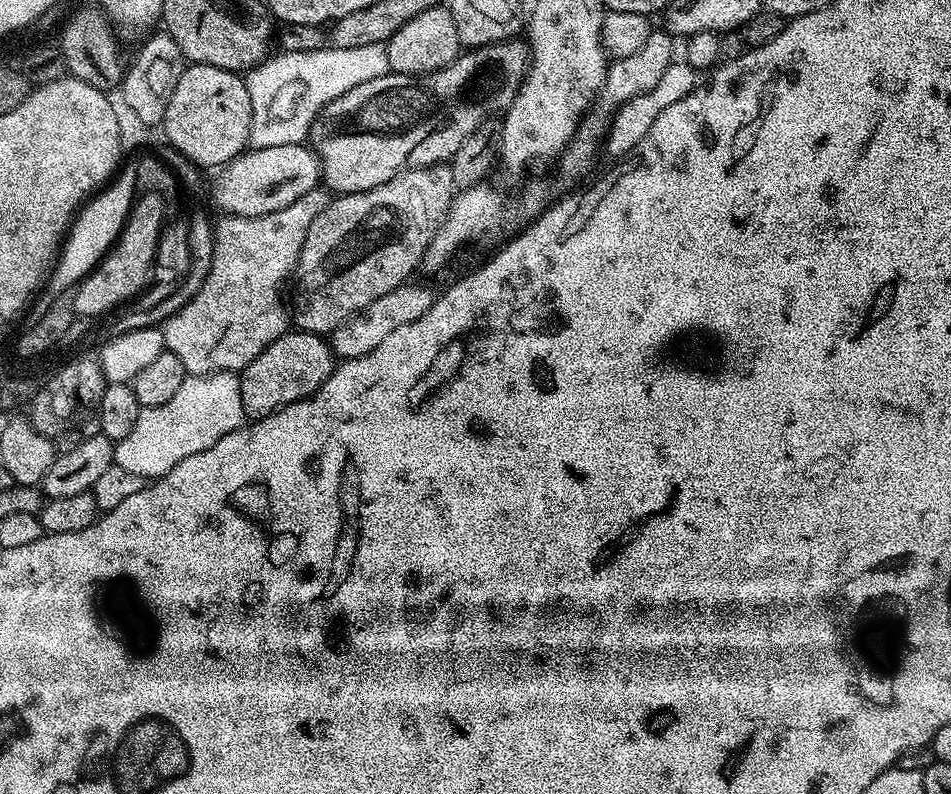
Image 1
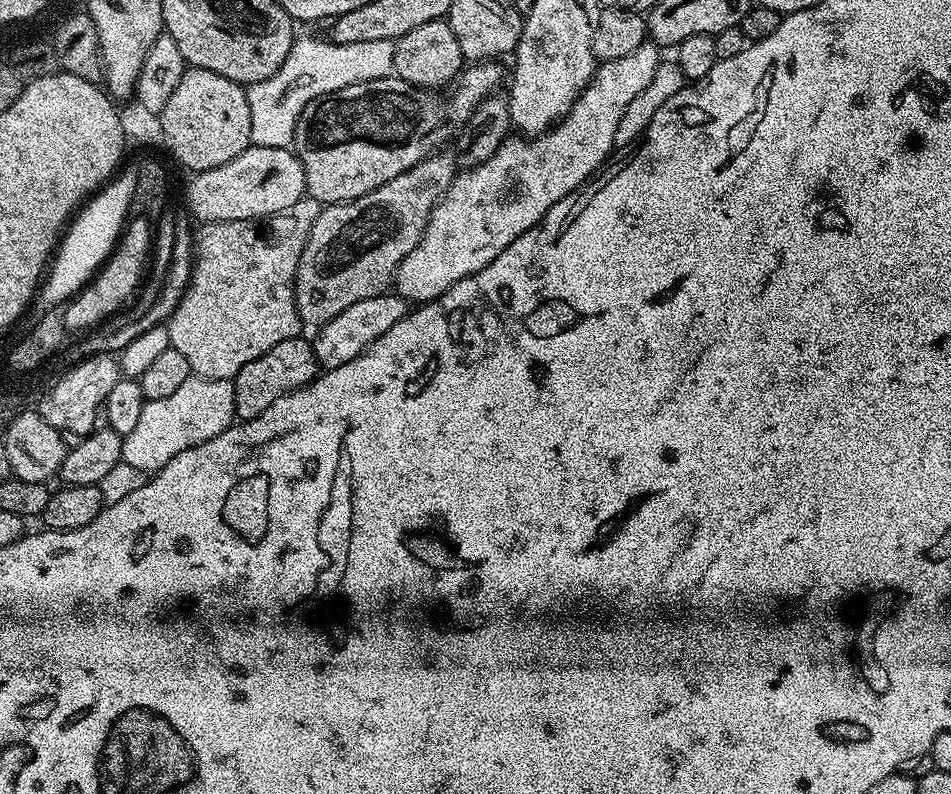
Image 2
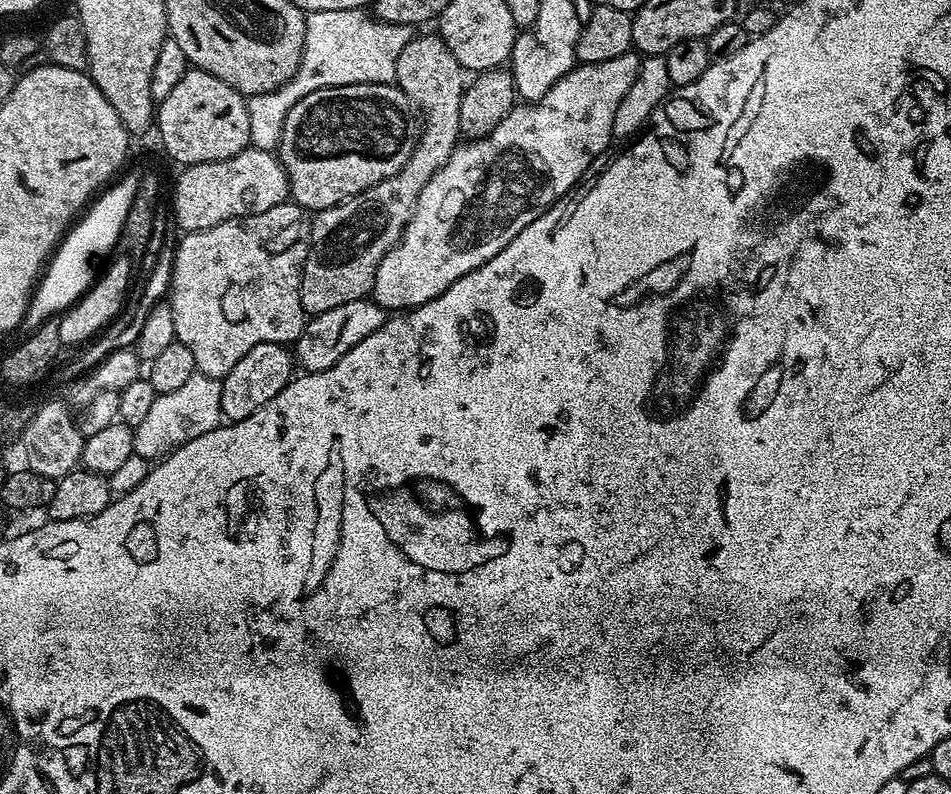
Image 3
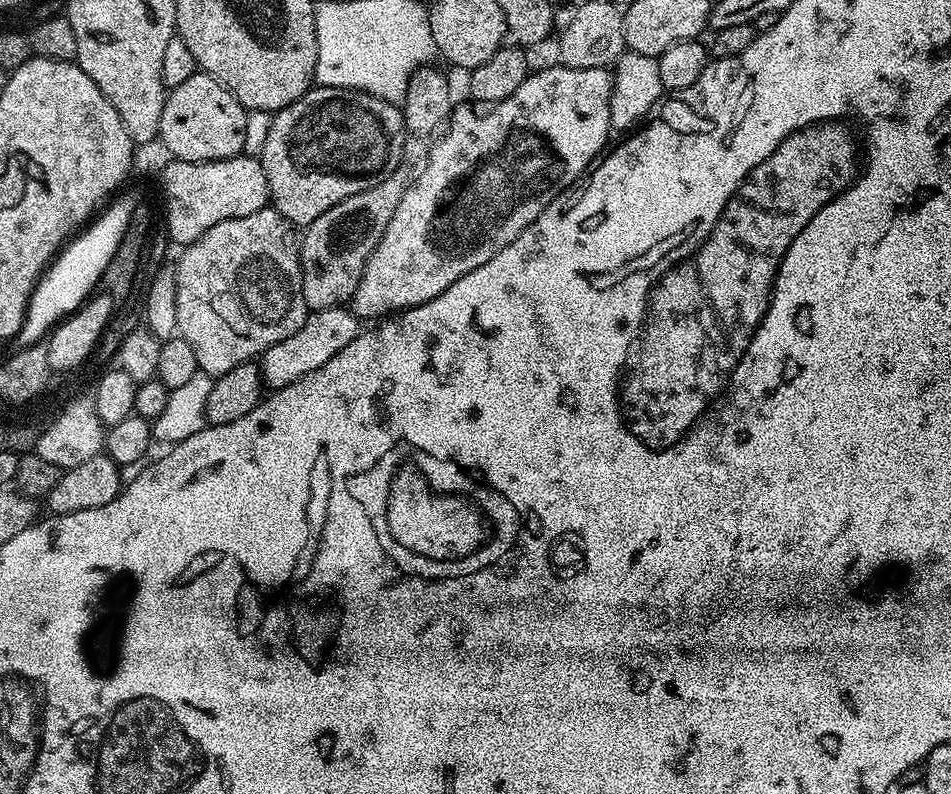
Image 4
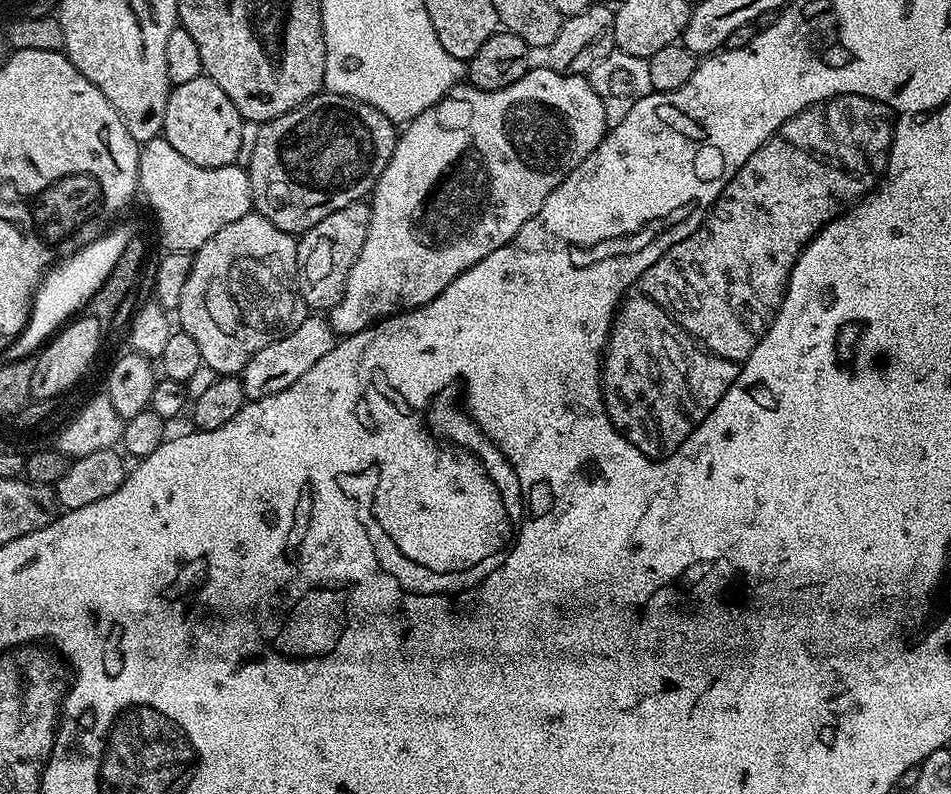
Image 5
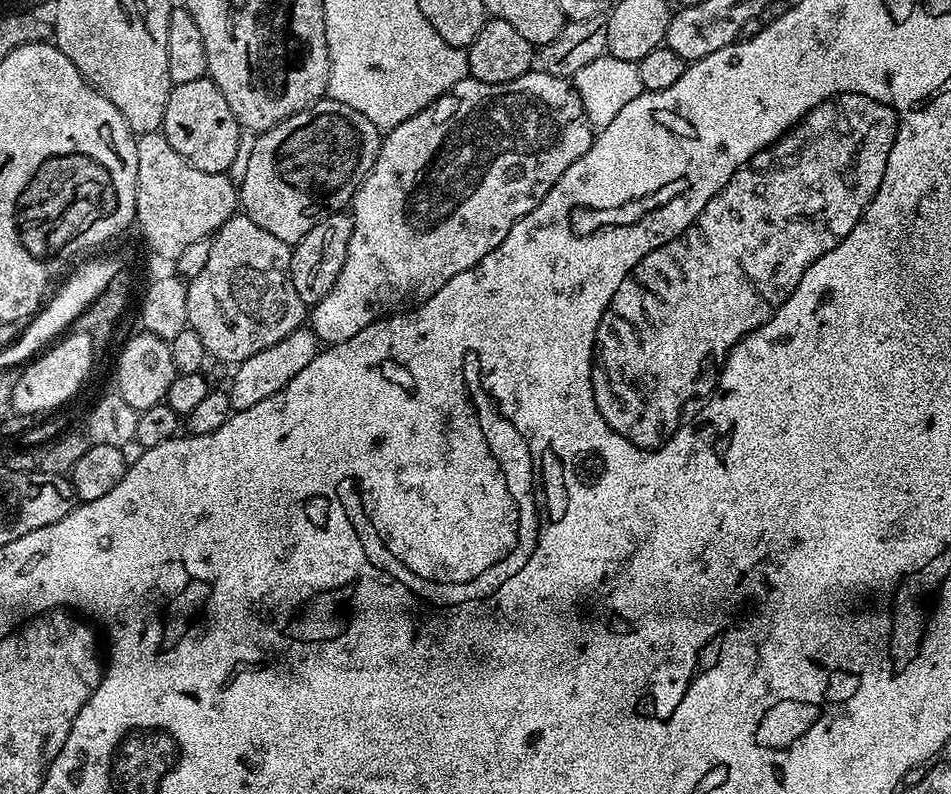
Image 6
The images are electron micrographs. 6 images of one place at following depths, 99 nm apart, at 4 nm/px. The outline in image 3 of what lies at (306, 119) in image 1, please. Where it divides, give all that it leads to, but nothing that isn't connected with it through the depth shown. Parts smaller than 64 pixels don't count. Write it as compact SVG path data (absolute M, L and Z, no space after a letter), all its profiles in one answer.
M365 9L322 10L305 15L304 49L296 73L278 90L247 97L250 114L250 145L272 152L280 147L282 126L298 101L314 90L347 84L390 84L396 79L398 54L413 38L413 29L387 24L373 18Z

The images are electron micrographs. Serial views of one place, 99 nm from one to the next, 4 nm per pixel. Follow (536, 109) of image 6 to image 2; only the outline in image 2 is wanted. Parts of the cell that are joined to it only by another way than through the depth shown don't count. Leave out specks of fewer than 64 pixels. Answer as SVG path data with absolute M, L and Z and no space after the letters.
M645 38L634 54L603 61L591 82L550 130L531 139L513 135L502 141L486 162L457 171L452 185L433 206L418 246L398 266L395 291L417 305L437 300L454 282L494 262L514 238L533 228L559 200L573 195L575 188L617 147L618 122L622 122L626 106L650 86L654 70L662 63L660 55L660 45Z

